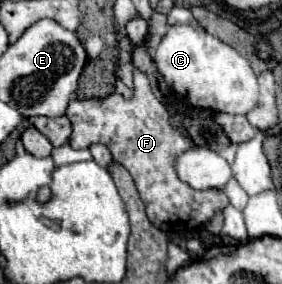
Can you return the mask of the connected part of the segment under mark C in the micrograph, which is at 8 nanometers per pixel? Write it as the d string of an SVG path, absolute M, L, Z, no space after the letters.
M188 24L168 28L156 52L156 68L172 88L186 88L186 100L194 108L246 114L258 102L258 80L250 62L232 46L210 34L200 34Z

